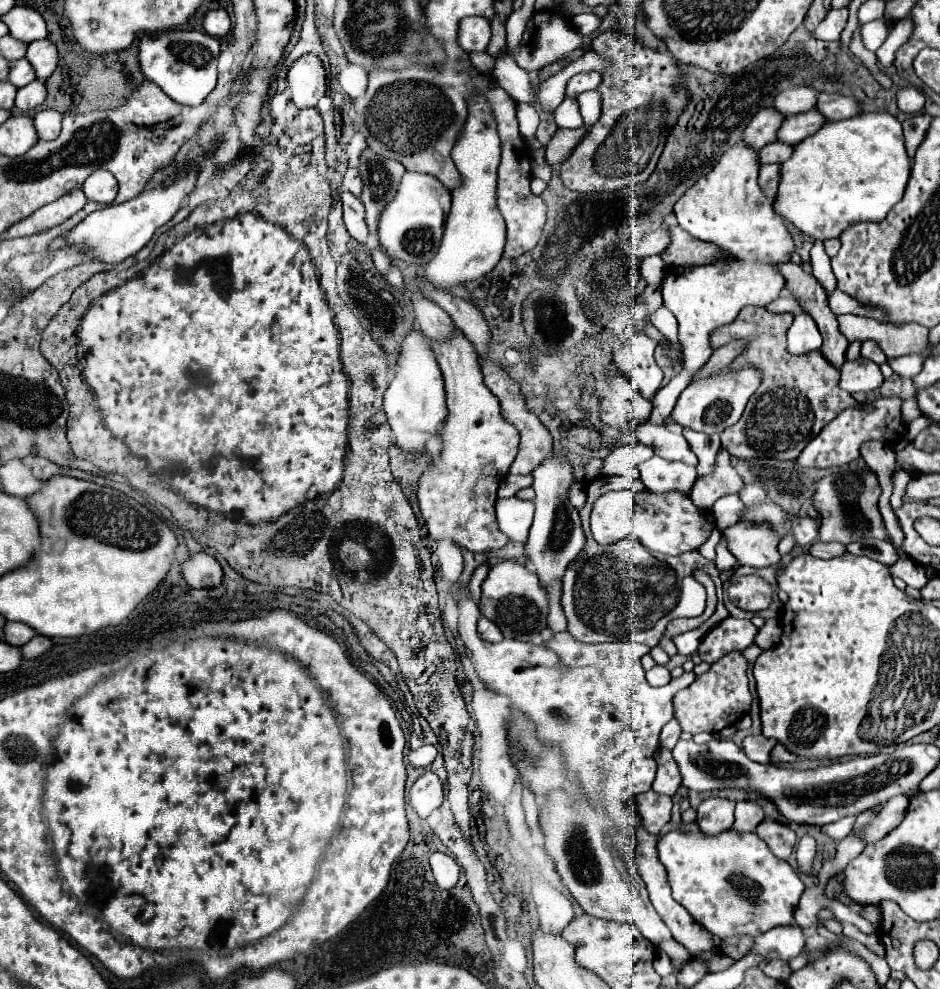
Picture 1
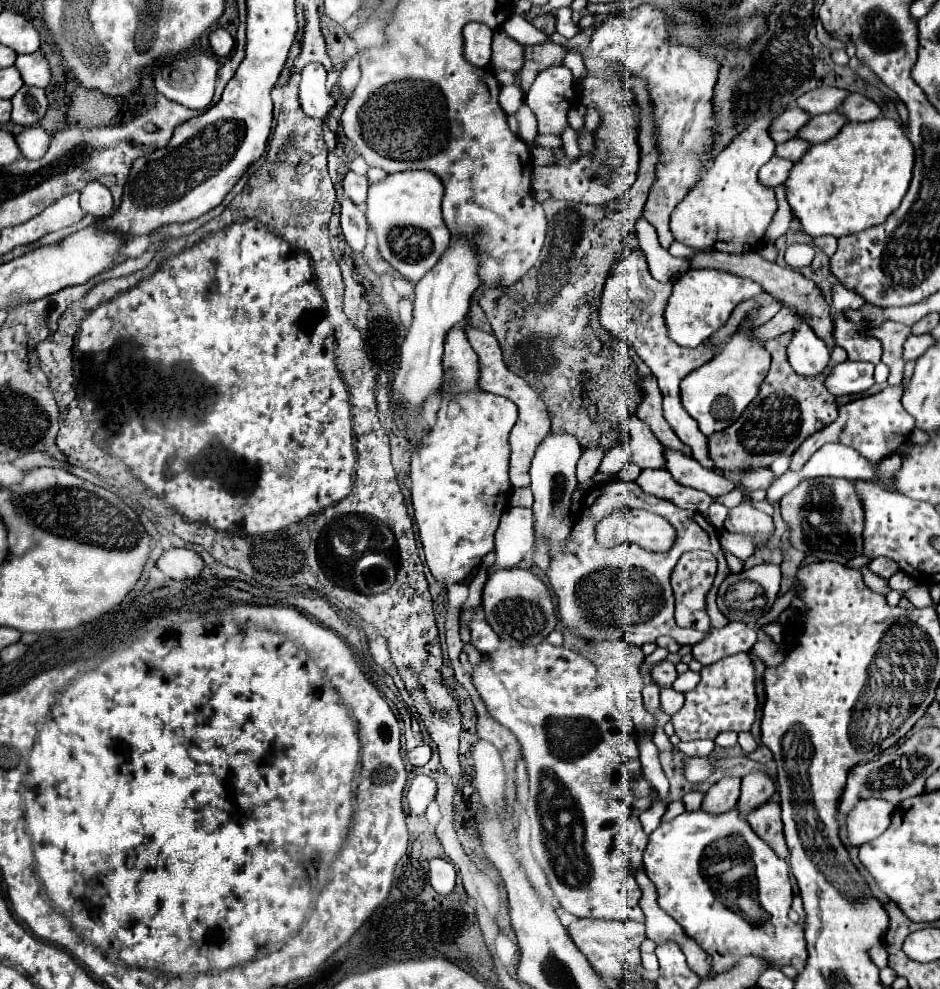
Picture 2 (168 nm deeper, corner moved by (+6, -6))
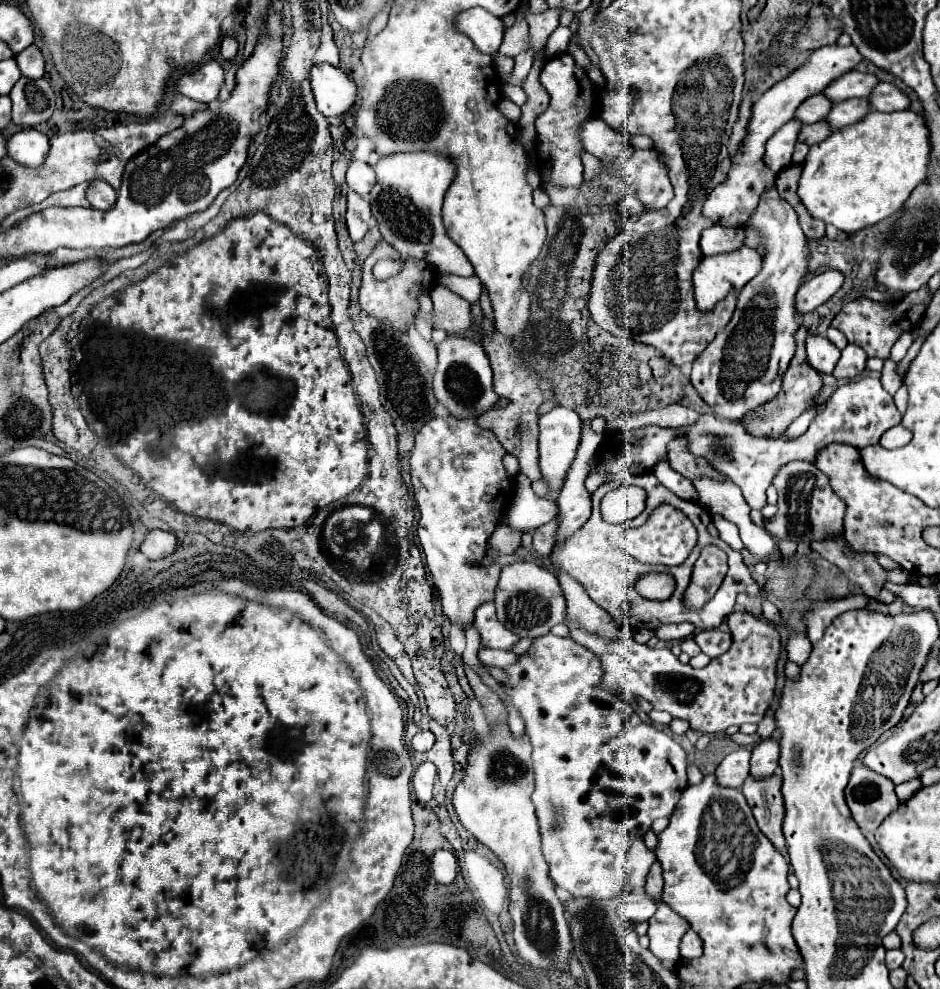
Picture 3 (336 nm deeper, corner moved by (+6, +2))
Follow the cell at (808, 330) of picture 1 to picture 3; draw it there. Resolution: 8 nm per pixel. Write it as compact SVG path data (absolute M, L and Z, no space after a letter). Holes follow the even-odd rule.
M808 334L808 338L806 338L806 362L814 370L818 370L822 374L832 374L838 358L840 358L840 350L834 348L828 338Z

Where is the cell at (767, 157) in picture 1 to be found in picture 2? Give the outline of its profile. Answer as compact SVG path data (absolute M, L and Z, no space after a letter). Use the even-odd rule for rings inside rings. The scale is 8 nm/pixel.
M792 138L792 140L776 146L776 156L788 158L788 160L792 160L792 162L798 162L810 146L812 146L812 144L810 144L810 142L804 142L802 138Z

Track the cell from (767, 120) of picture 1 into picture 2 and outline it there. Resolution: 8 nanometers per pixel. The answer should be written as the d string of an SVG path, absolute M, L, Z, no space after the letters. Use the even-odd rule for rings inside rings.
M796 106L794 108L788 108L784 114L780 114L772 122L770 134L772 134L772 138L776 142L786 142L786 140L794 138L800 132L800 128L804 124L808 124L808 120L810 120L810 114L806 110L798 110Z

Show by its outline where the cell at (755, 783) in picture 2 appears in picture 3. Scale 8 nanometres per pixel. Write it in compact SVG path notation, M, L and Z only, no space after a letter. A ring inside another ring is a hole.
M762 740L750 758L750 776L752 778L768 778L778 768L778 742L776 740Z

